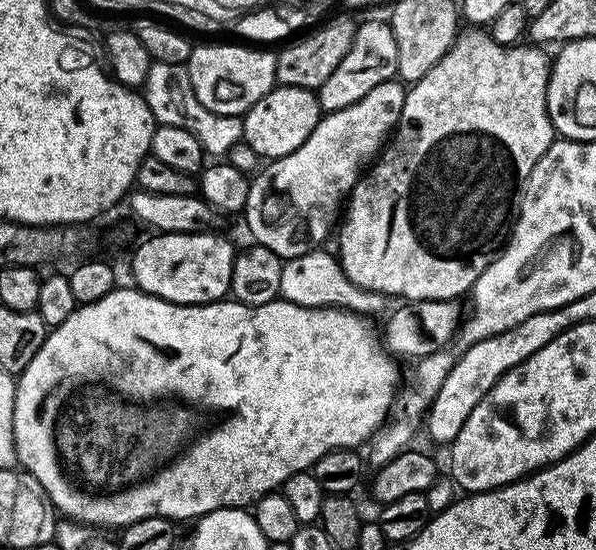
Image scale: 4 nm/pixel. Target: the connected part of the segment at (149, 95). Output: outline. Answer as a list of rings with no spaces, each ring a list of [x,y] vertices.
[[[151,61],[144,83],[144,97],[155,123],[184,128],[188,132],[192,132],[192,136],[196,136],[196,140],[200,140],[203,151],[207,155],[227,155],[231,147],[243,141],[242,118],[208,112],[208,108],[204,108],[204,104],[200,104],[200,100],[196,100],[196,92],[192,92],[192,80],[185,66]]]

